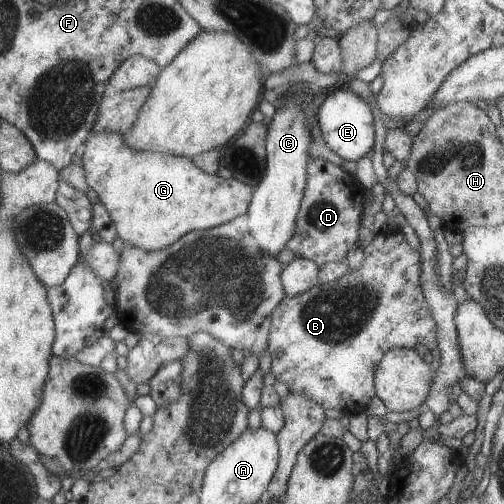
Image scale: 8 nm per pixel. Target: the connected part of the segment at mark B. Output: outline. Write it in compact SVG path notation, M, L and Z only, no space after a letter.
M403 231L391 234L381 232L375 235L374 239L366 248L364 248L364 260L361 267L350 269L345 275L342 275L340 280L330 284L318 284L309 291L303 292L296 296L288 296L280 301L280 304L274 309L271 319L272 324L269 332L268 350L272 356L271 373L276 379L284 382L290 392L299 392L306 395L308 399L315 400L316 403L321 404L325 409L331 408L334 410L341 410L348 415L358 414L362 410L367 410L367 402L370 398L374 398L375 394L375 372L377 364L392 347L406 347L414 349L418 344L422 344L428 350L437 348L437 324L432 316L430 307L426 302L421 287L421 256L419 251L414 250L412 245L406 240Z

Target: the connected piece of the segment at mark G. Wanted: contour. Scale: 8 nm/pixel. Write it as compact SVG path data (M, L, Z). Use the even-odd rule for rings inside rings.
M92 130L89 137L85 141L86 150L83 154L83 168L85 169L85 176L87 178L87 184L89 188L94 190L98 194L102 204L106 207L106 210L110 213L111 219L114 221L117 230L117 236L122 240L129 242L133 247L140 247L147 251L157 251L171 244L174 244L179 238L187 235L189 232L200 230L206 230L225 222L230 222L233 218L240 216L247 212L251 203L251 198L254 192L254 188L236 180L234 177L225 179L220 175L211 175L207 172L201 171L195 164L193 159L183 157L180 155L173 155L170 153L155 153L150 151L135 151L135 148L129 147L129 144L125 142L125 133L118 131L94 131Z

